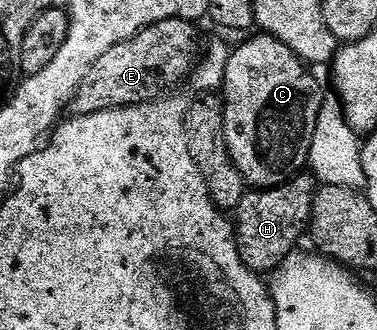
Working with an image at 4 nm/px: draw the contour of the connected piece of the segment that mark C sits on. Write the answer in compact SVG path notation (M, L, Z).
M271 36L252 38L245 46L231 51L224 86L228 90L226 121L228 147L234 164L242 172L249 187L274 190L289 185L303 170L309 169L314 148L314 132L318 128L320 109L324 107L325 91L320 91L313 71L283 42Z

